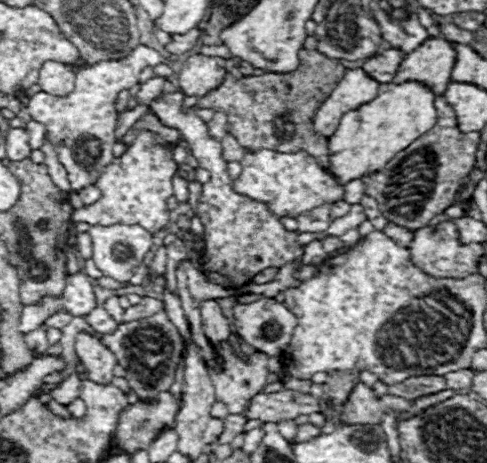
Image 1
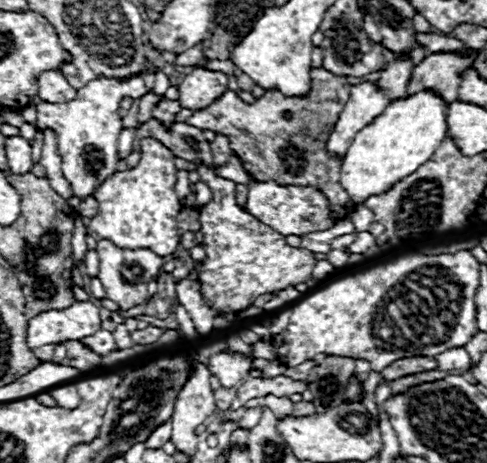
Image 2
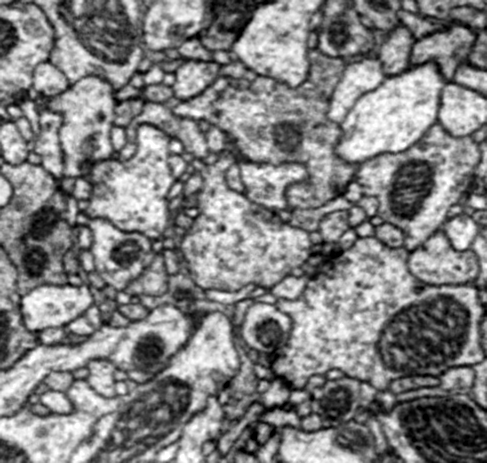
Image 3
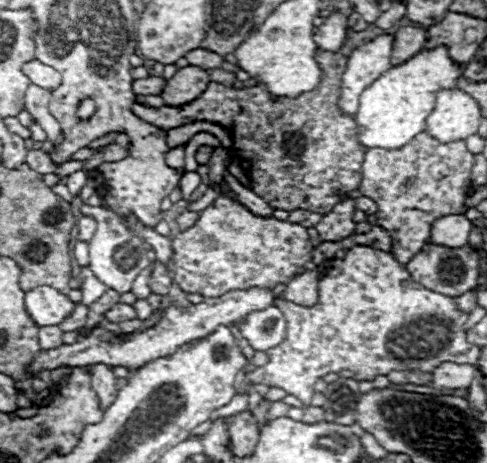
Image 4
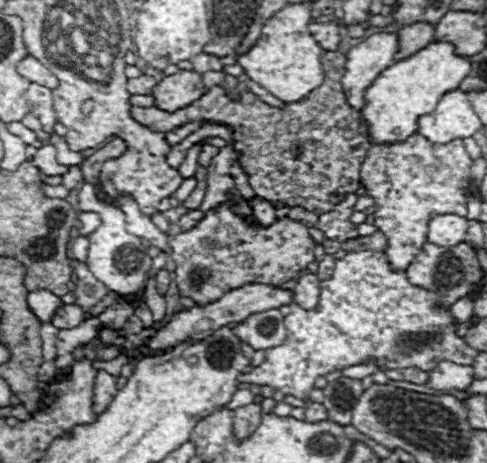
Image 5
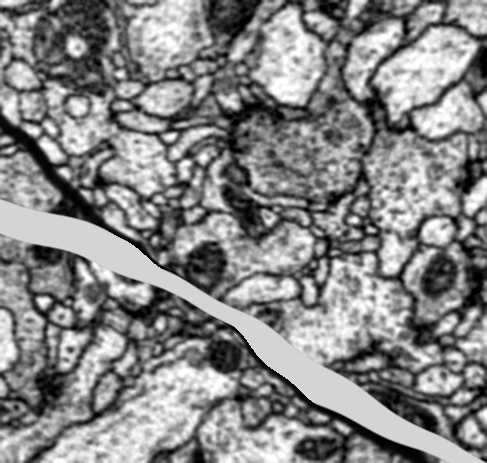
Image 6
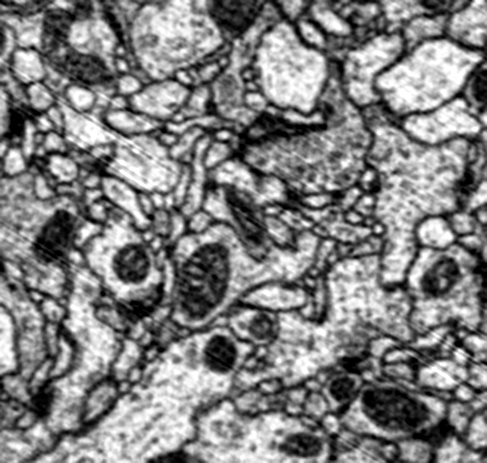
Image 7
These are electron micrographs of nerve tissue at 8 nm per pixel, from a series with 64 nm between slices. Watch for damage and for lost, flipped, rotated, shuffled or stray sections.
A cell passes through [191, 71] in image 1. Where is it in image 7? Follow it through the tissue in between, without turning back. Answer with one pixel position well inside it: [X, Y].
[160, 100]

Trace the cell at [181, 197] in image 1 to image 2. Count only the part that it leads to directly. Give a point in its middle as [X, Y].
[181, 188]

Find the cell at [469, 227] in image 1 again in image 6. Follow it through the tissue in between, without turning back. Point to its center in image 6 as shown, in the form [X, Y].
[435, 231]

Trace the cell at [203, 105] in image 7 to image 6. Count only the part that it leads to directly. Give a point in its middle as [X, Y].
[203, 84]

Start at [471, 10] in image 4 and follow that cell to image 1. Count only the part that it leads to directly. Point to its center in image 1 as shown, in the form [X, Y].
[466, 21]

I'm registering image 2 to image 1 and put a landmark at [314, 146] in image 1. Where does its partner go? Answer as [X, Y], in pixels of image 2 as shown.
[323, 175]

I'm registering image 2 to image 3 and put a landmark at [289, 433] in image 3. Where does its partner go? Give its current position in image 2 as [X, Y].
[283, 414]

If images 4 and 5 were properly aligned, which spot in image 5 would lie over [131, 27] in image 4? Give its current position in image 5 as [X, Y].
[131, 27]

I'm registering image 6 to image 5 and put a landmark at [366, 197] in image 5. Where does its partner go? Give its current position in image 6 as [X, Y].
[362, 199]

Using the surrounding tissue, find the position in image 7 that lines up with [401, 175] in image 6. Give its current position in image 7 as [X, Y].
[404, 175]

